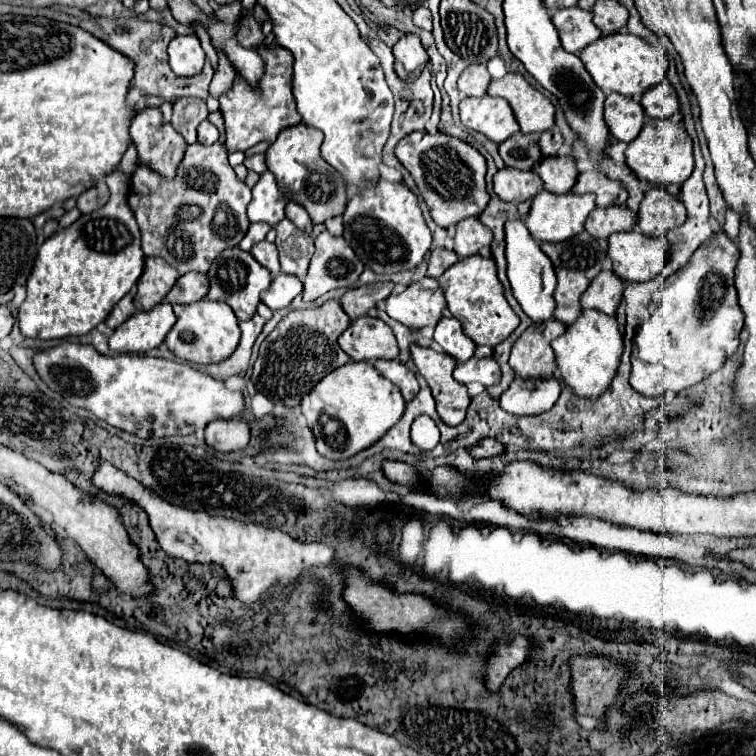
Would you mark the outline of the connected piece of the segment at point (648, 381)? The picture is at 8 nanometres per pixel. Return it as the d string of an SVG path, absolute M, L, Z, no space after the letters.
M719 232L703 242L689 262L675 274L665 280L665 288L659 288L649 308L641 312L641 324L633 338L633 354L631 354L631 378L629 384L639 394L657 398L667 390L679 394L685 388L691 388L705 380L709 374L717 372L729 356L739 346L739 334L743 328L741 308L737 308L737 292L733 288L733 268L737 262L737 246Z

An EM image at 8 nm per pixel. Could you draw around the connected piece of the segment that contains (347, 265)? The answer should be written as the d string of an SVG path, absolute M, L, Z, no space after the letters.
M323 230L315 238L315 254L311 258L309 270L307 270L305 280L303 280L303 300L313 302L319 296L327 294L329 290L351 288L359 280L361 272L363 272L363 262L355 256L355 252L349 248L349 244L341 236L337 238L337 236L331 236L327 230Z

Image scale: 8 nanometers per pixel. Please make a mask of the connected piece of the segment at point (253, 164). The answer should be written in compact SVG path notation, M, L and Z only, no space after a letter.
M255 154L255 156L249 156L249 158L245 158L245 162L243 162L249 170L253 170L253 172L257 172L257 174L261 174L261 172L265 172L267 170L267 166L265 166L265 156L263 154Z

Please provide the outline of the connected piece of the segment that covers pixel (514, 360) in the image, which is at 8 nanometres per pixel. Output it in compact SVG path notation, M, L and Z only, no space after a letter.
M551 318L529 326L513 344L509 364L521 378L549 378L553 376L557 362L551 348L551 340L565 332L565 324Z

